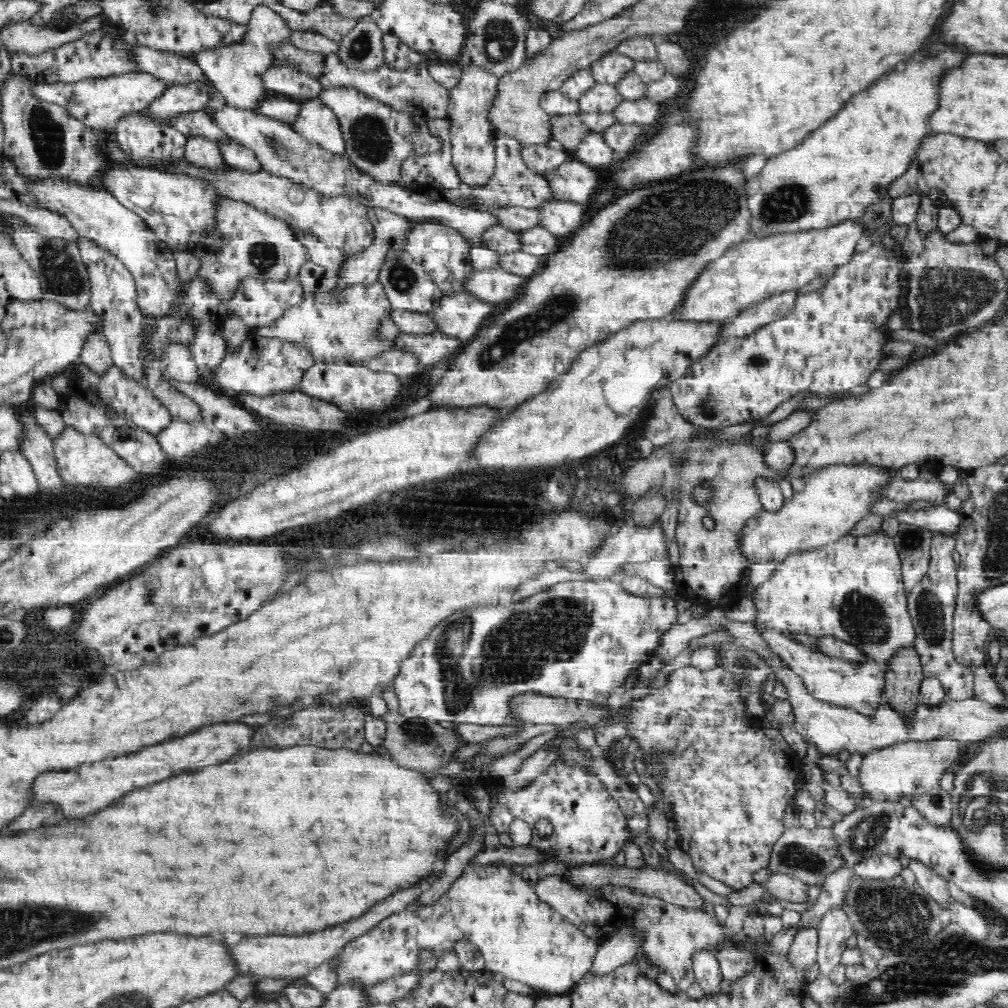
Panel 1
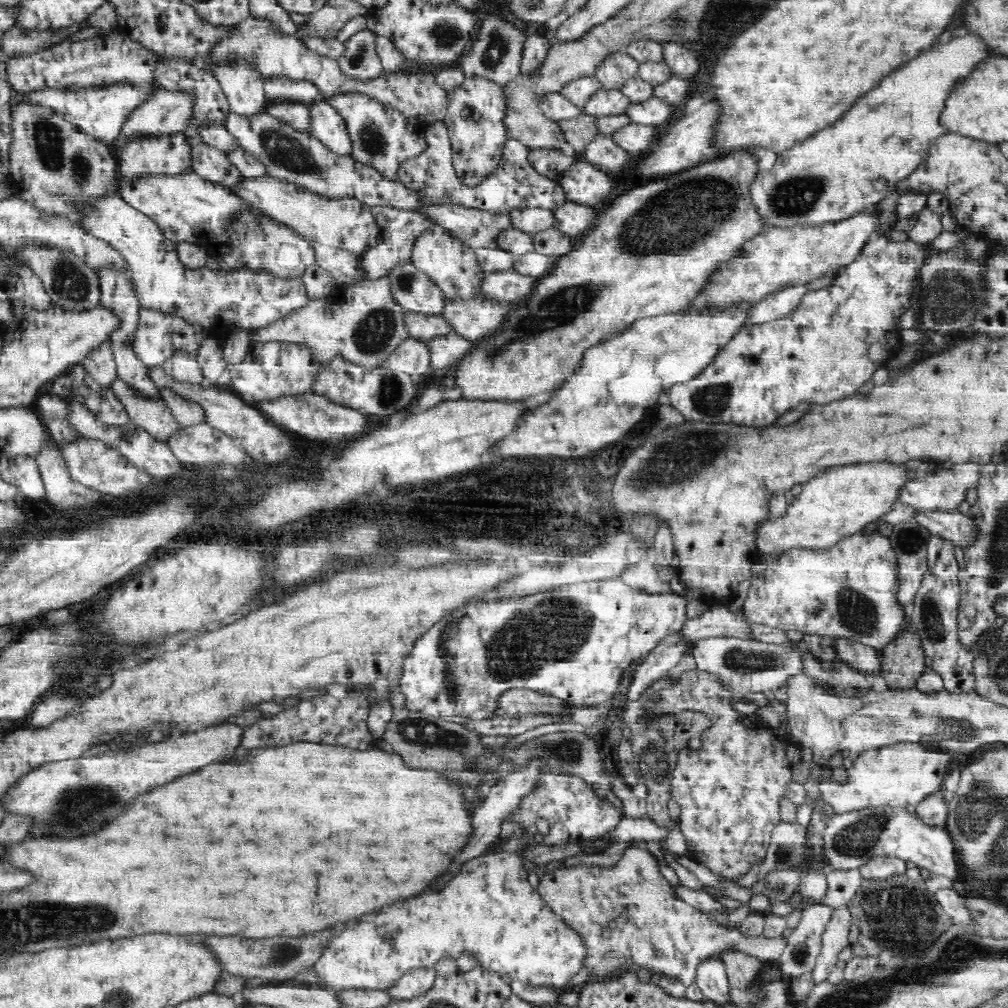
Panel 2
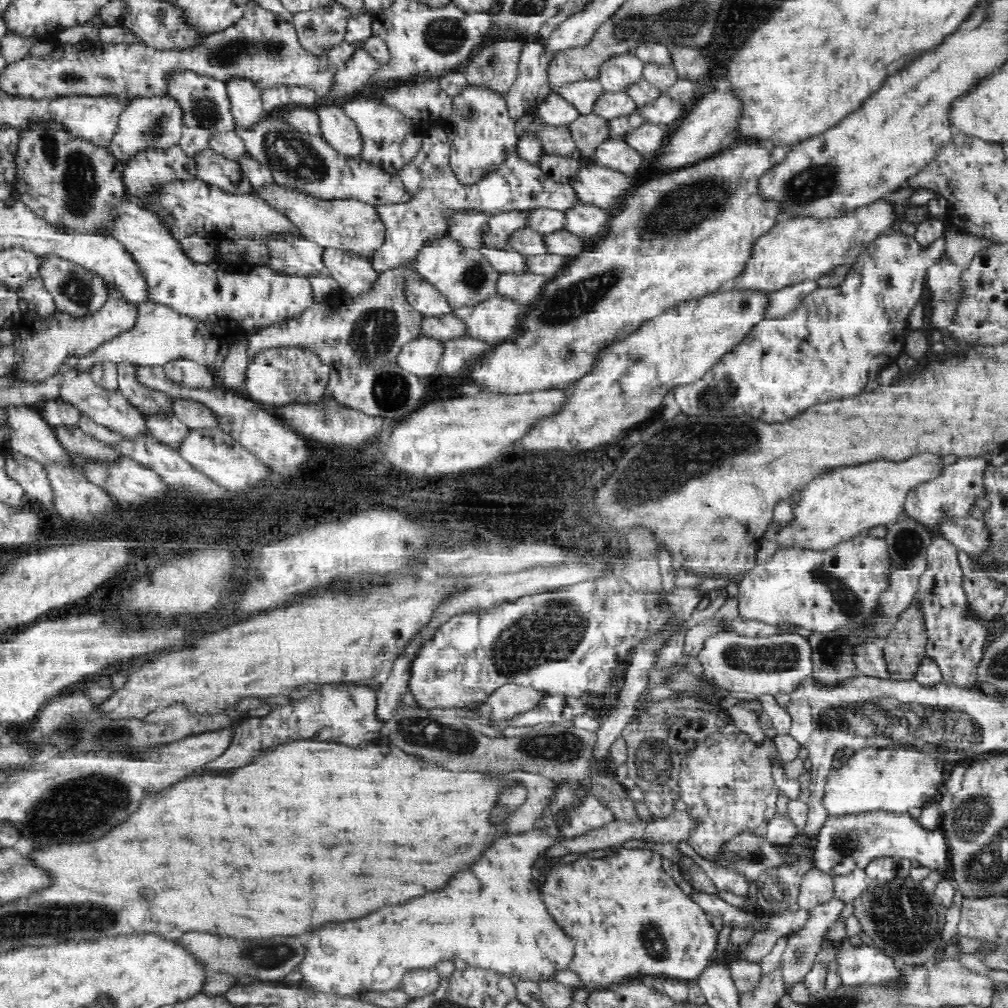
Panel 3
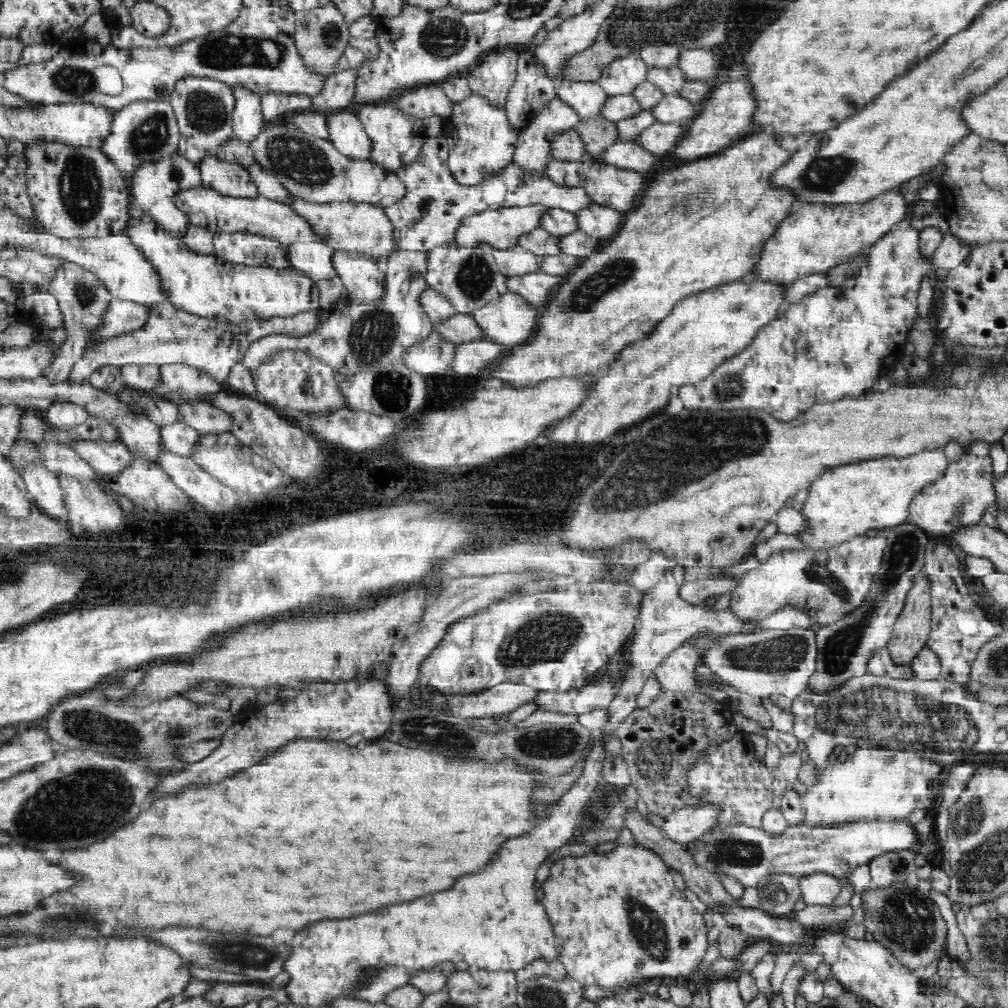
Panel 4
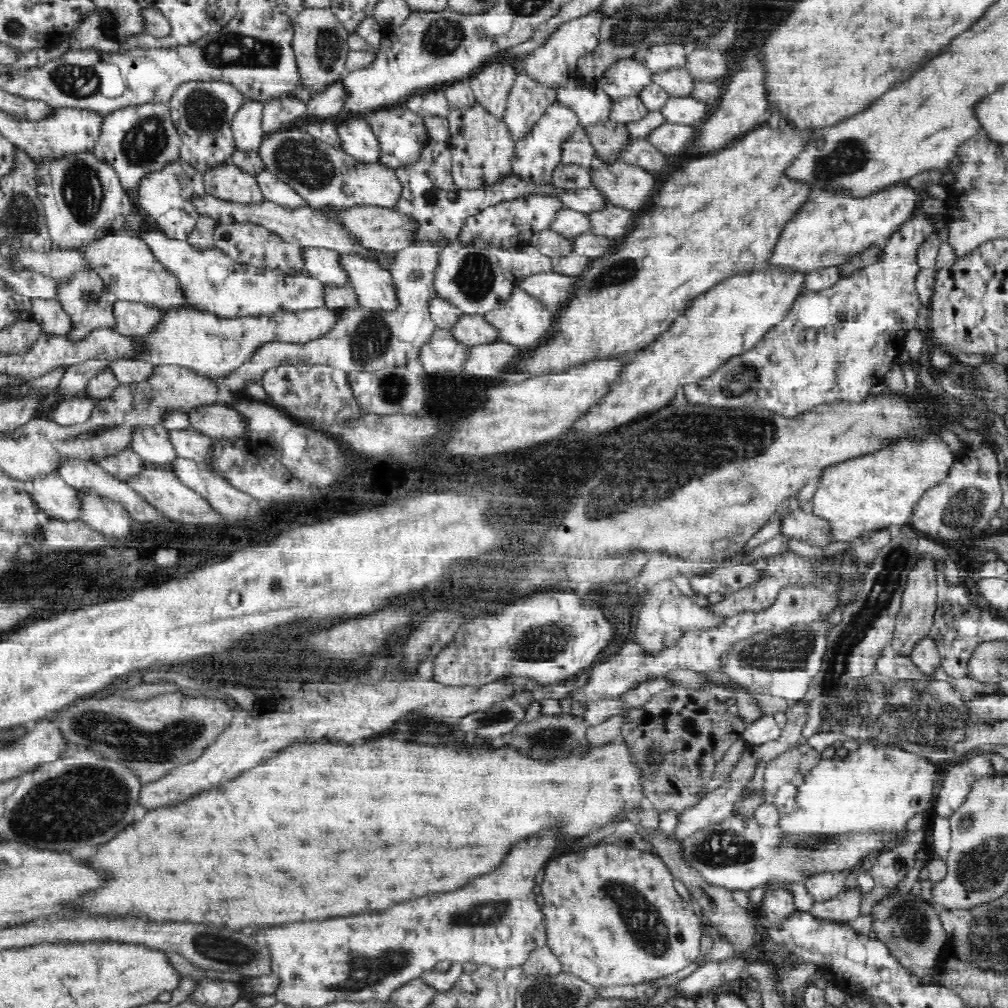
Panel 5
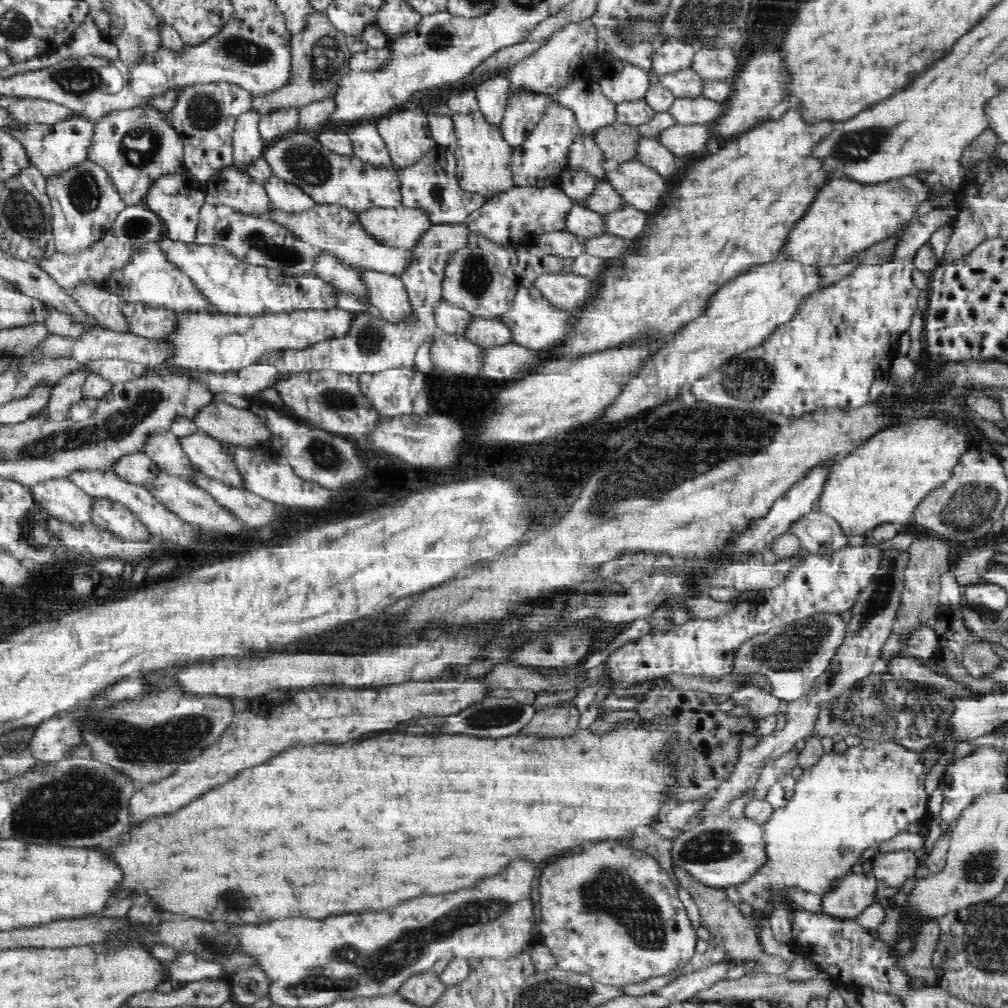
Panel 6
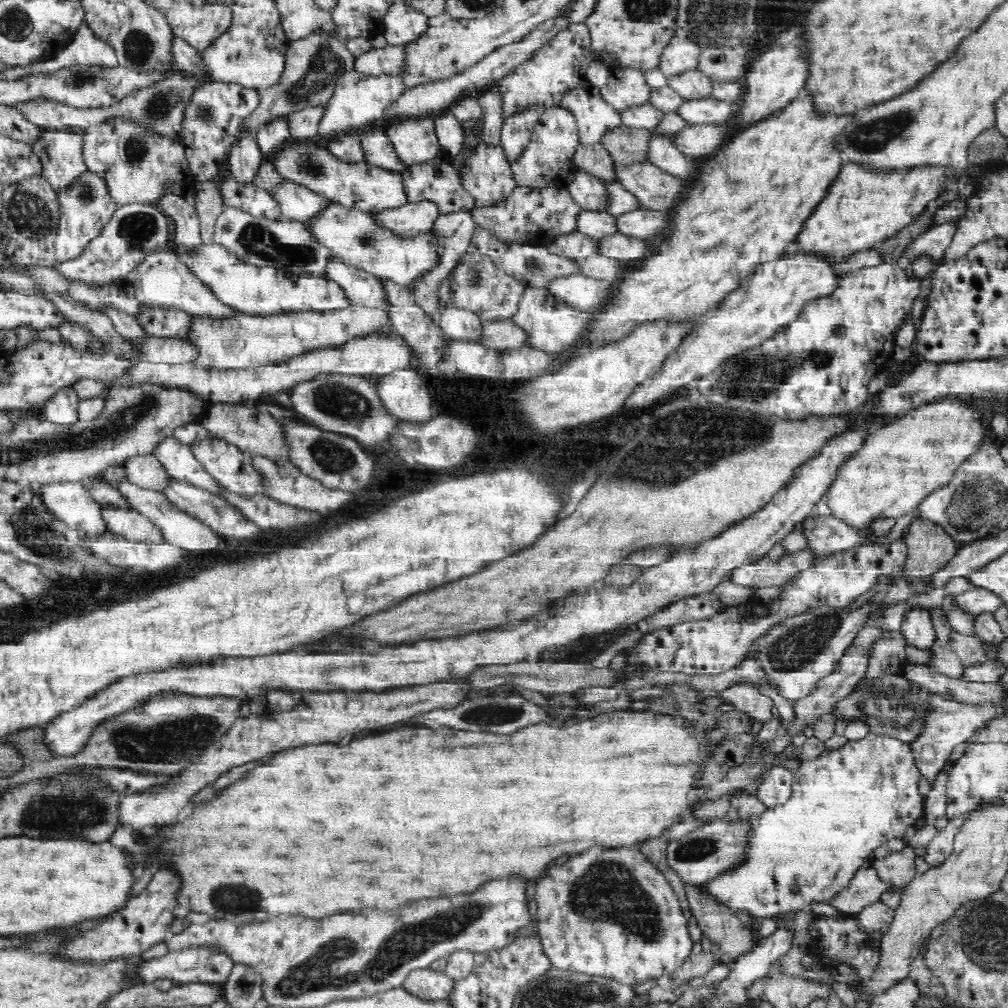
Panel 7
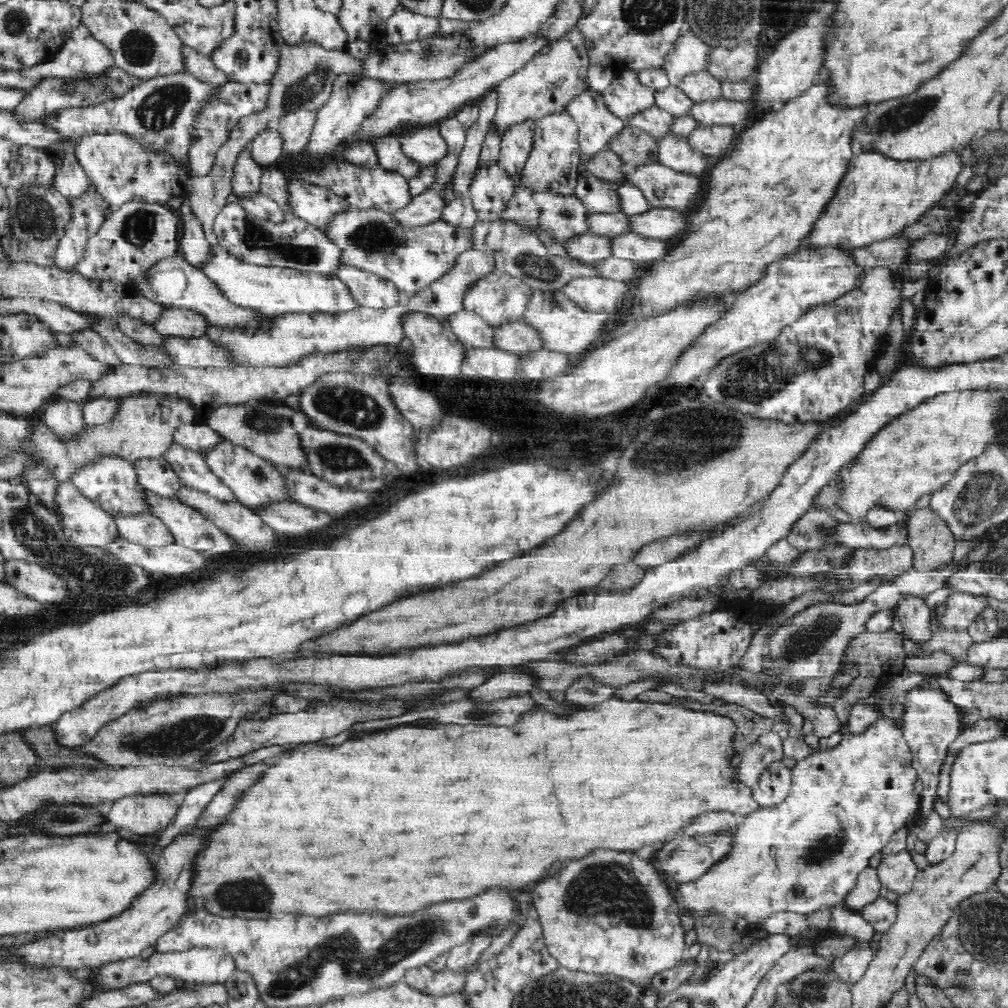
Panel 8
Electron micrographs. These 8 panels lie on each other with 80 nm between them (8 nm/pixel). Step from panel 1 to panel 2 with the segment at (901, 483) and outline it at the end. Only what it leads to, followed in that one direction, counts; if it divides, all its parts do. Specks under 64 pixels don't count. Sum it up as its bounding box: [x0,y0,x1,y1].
[900,461,982,512]

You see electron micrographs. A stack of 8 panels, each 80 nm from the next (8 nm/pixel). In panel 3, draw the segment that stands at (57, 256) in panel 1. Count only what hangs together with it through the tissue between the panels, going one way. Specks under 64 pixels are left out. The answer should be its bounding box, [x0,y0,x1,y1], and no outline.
[42,256,110,320]

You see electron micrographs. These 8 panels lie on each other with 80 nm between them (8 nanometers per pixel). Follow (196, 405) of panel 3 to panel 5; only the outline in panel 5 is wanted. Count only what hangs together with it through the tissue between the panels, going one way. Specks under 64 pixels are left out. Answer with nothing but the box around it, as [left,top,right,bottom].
[189,404,249,441]

